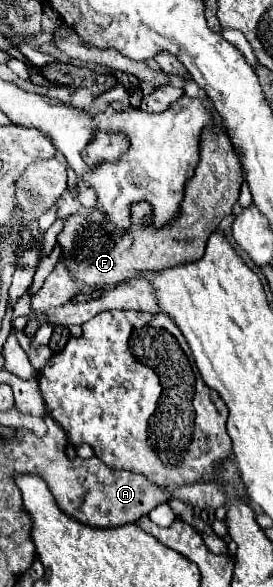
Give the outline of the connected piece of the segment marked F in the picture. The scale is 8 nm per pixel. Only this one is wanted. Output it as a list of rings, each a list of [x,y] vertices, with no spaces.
[[[222,124],[204,128],[200,138],[200,162],[196,174],[186,184],[186,194],[182,200],[180,216],[166,228],[148,230],[142,218],[150,214],[148,204],[136,204],[132,208],[132,228],[128,234],[118,234],[108,220],[94,212],[78,212],[66,218],[64,230],[58,236],[58,244],[64,254],[62,260],[78,280],[86,284],[118,284],[142,272],[156,272],[184,262],[194,262],[204,254],[210,234],[218,228],[224,216],[232,214],[234,204],[238,202],[240,188],[244,182],[244,168],[240,152],[234,148],[228,130]]]

